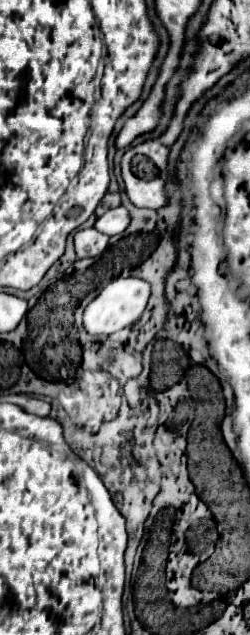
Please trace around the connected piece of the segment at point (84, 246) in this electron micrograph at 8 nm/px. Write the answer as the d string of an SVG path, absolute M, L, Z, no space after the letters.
M95 228L89 230L77 230L73 236L75 244L75 254L77 258L89 258L89 256L99 256L107 248L109 236L97 232Z

